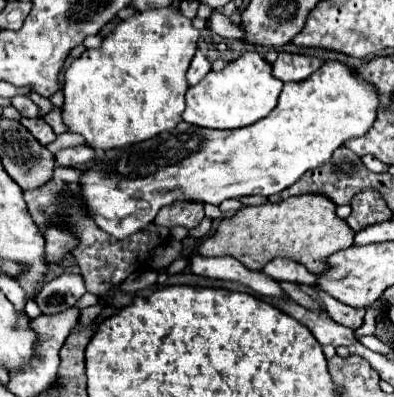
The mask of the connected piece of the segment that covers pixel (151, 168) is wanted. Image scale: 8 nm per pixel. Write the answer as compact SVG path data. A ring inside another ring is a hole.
M325 62L315 74L311 74L311 78L297 84L285 84L275 110L267 118L255 122L255 126L247 126L245 130L209 130L179 122L171 132L157 134L147 142L137 142L135 146L125 146L123 150L103 152L83 168L79 178L87 214L91 214L103 232L123 240L147 228L163 206L171 206L175 202L219 206L227 198L279 194L295 184L309 168L317 168L331 160L333 150L343 146L345 140L365 134L375 122L377 108L377 90L359 80L353 68L341 62Z

